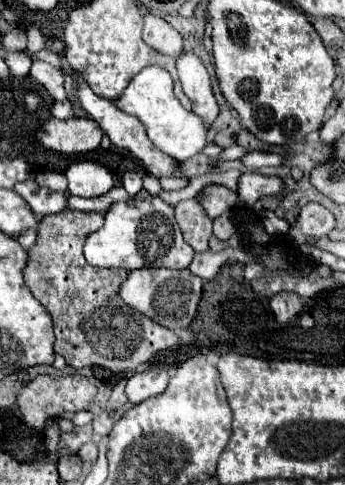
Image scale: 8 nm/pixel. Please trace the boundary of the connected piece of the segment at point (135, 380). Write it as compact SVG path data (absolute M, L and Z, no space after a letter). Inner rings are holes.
M153 367L141 373L135 373L129 381L127 381L127 397L133 405L149 399L149 397L157 397L167 389L167 369L163 367Z

